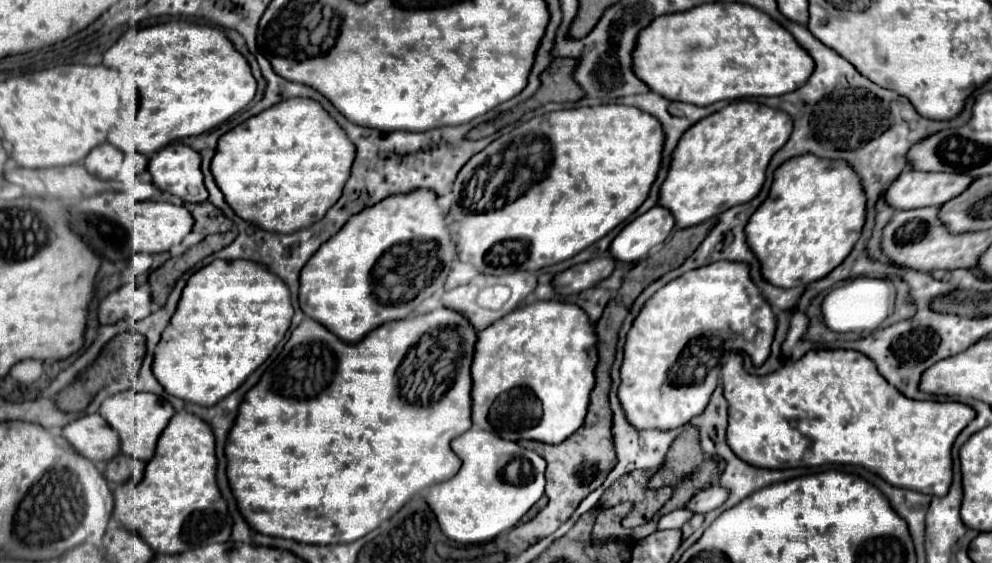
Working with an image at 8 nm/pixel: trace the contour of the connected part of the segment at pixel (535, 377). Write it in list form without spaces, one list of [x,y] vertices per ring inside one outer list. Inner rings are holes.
[[[534,301],[502,317],[478,333],[472,363],[472,421],[474,427],[502,439],[534,439],[562,443],[582,427],[590,393],[594,389],[594,365],[598,365],[598,339],[584,309],[564,301]]]

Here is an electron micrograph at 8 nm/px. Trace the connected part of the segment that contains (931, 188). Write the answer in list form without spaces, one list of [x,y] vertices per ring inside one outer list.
[[[904,171],[886,191],[886,201],[894,209],[918,209],[918,207],[940,207],[950,197],[956,197],[970,185],[970,181],[976,181],[976,177],[962,177],[962,173],[918,173],[918,171]]]

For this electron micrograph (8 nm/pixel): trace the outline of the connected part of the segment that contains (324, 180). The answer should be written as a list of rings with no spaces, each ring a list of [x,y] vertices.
[[[294,97],[272,105],[260,115],[250,117],[232,131],[224,133],[212,159],[212,173],[220,191],[226,197],[226,203],[242,219],[252,221],[268,231],[294,233],[318,223],[326,215],[326,211],[340,199],[342,189],[350,177],[354,157],[354,143],[330,117],[330,113],[314,99]]]

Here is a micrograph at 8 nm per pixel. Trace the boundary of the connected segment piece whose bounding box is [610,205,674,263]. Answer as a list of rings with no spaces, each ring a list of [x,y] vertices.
[[[654,205],[650,211],[636,217],[618,233],[618,237],[612,241],[610,253],[618,261],[634,263],[638,259],[644,259],[652,247],[664,243],[672,229],[672,213],[666,207]]]

